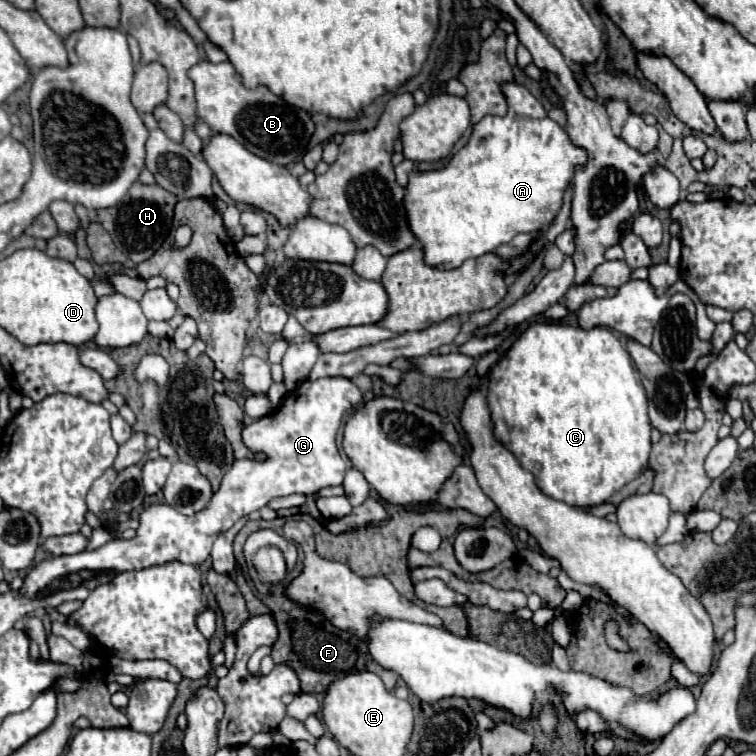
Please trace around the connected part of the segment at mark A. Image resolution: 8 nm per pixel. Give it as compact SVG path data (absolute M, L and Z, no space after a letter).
M507 81L501 85L501 91L509 99L505 117L483 117L473 127L467 145L459 149L443 169L409 173L409 185L403 197L407 225L429 267L455 269L471 257L481 257L509 243L517 233L537 233L545 229L561 209L563 191L573 181L575 165L587 159L585 151L571 143L567 131L547 117L541 103L523 85Z

